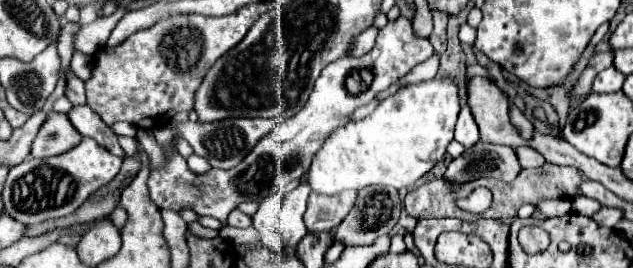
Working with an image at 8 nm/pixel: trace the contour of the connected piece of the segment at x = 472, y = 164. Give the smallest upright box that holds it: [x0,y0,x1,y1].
[444,141,520,183]

